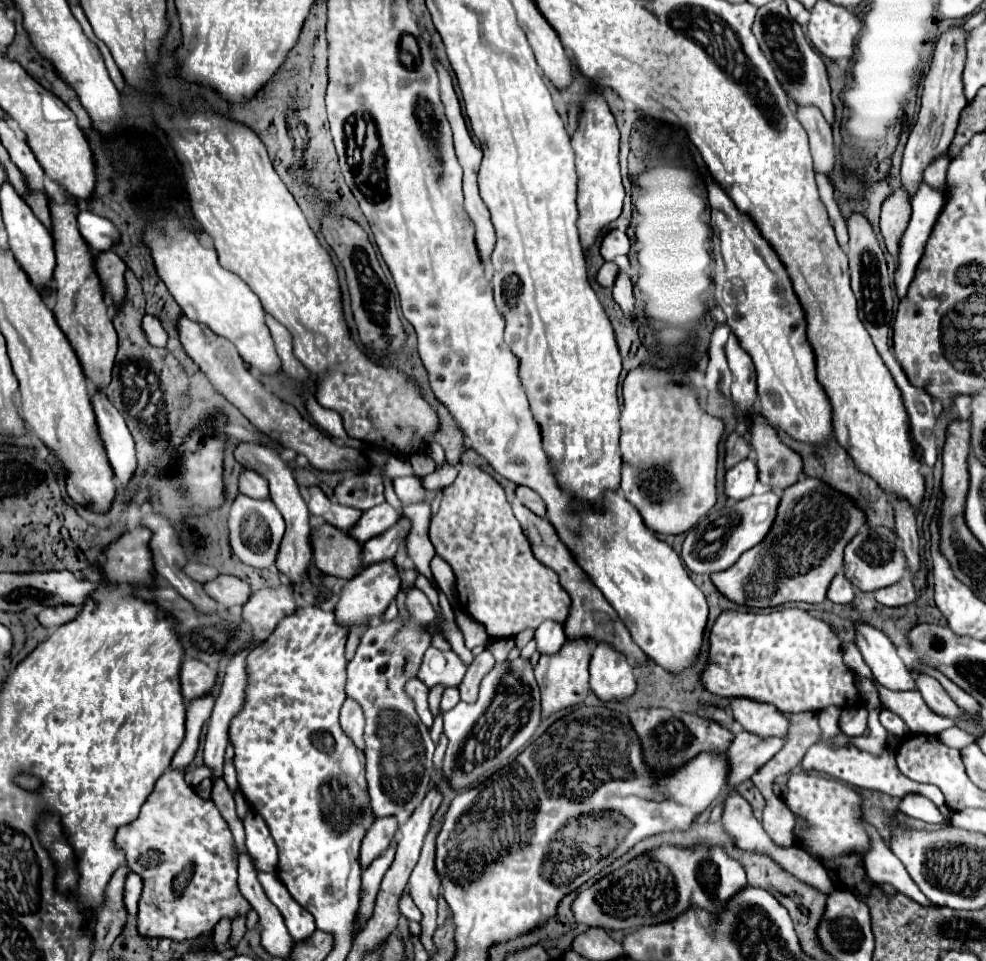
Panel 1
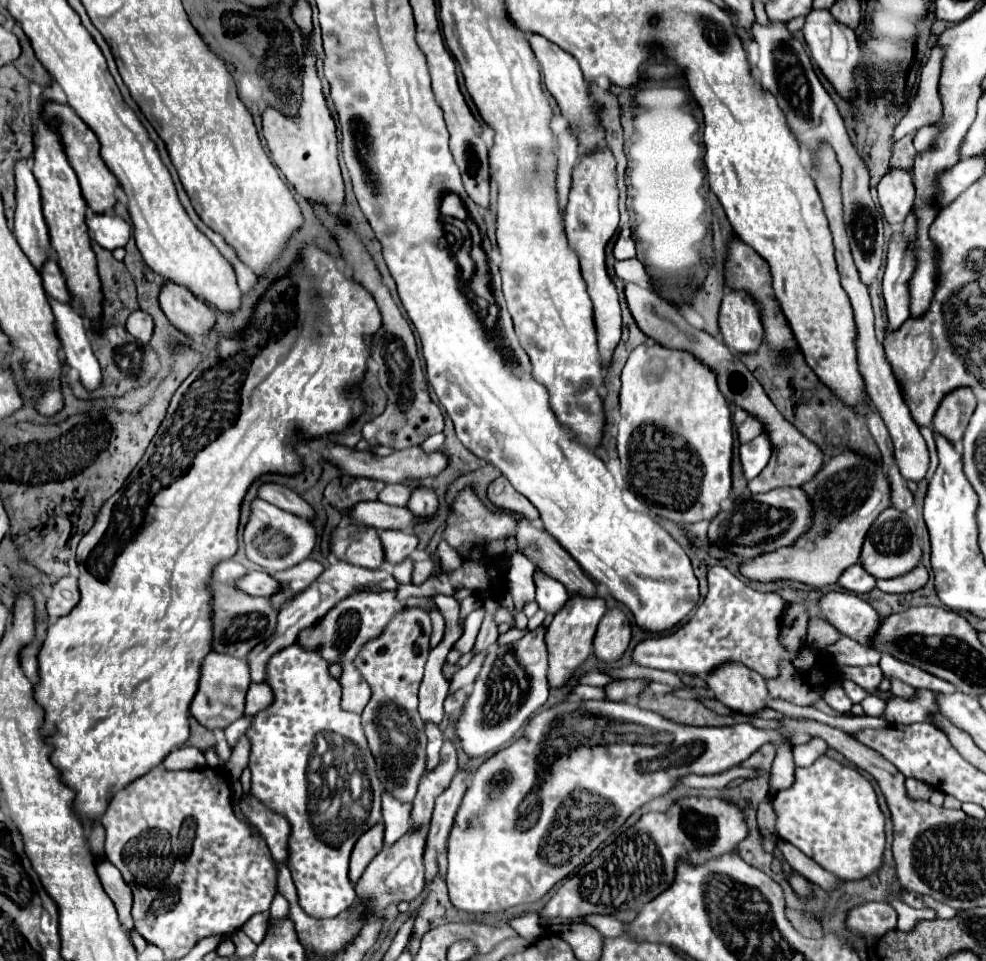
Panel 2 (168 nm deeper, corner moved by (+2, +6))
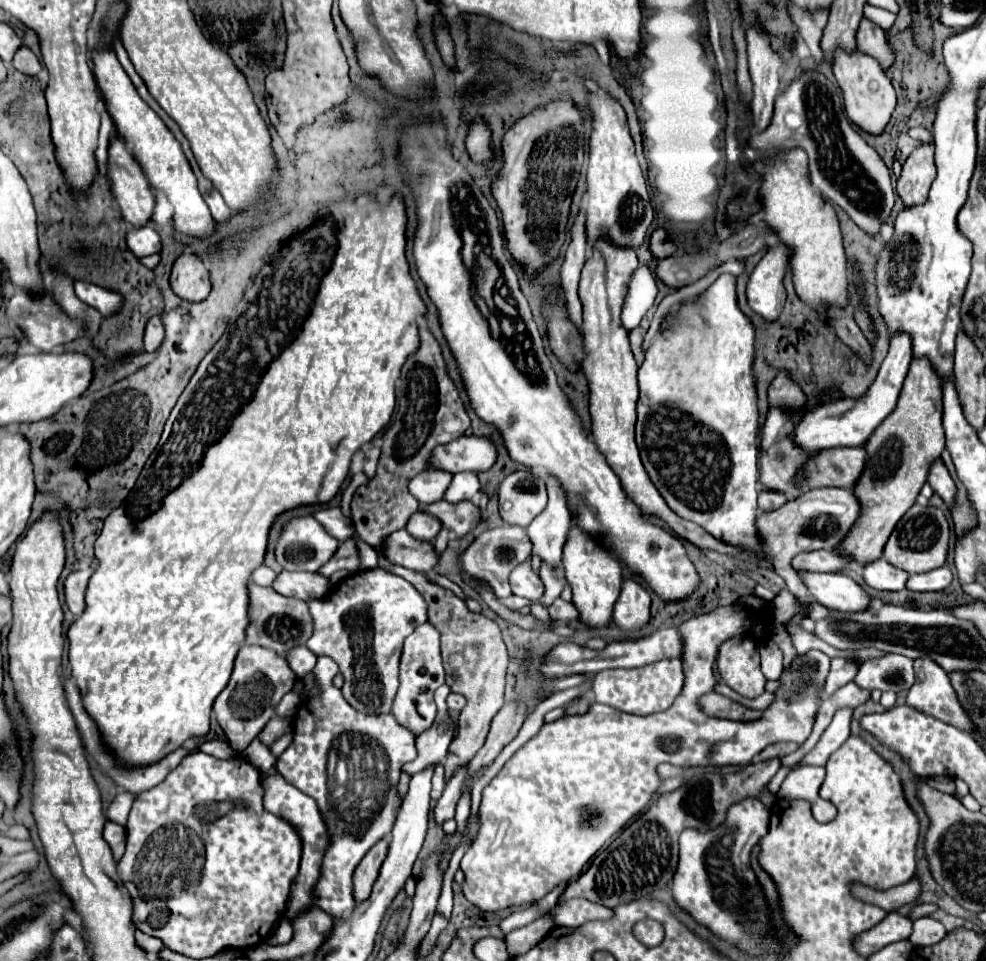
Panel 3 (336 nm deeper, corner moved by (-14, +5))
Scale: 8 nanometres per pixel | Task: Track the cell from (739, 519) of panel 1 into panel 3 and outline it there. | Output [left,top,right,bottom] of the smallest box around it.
[756,488,860,602]

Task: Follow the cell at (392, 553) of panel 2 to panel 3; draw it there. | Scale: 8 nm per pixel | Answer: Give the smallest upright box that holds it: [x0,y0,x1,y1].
[406,510,442,540]

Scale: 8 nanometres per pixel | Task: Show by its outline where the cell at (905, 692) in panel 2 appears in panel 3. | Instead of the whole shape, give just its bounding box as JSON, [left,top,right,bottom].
[854,654,914,690]

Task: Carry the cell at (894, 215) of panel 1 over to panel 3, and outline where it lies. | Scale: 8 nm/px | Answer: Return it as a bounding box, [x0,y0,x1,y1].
[898,142,936,204]

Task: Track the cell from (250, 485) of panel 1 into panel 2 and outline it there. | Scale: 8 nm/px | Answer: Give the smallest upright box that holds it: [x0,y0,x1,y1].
[258,483,312,519]

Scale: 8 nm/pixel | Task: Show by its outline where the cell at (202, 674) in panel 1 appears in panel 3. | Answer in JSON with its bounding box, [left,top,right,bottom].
[214,646,296,754]

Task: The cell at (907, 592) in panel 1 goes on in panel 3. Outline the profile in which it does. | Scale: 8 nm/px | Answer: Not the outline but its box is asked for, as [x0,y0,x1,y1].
[906,566,952,592]

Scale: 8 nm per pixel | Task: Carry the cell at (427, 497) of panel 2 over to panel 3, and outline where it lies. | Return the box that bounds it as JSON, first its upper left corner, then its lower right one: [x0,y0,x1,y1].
[444,472,480,504]

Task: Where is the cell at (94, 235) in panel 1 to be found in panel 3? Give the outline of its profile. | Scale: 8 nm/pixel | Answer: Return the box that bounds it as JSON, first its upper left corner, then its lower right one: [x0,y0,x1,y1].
[128,226,162,258]

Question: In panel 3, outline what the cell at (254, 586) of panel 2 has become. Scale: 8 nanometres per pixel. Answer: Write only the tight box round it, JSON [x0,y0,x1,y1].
[272,572,330,600]

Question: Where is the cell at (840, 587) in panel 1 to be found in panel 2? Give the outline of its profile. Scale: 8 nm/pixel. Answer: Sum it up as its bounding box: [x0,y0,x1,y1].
[838,563,876,595]

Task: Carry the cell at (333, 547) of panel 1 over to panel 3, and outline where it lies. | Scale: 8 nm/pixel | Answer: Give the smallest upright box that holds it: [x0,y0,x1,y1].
[384,530,440,572]

